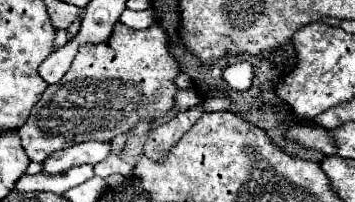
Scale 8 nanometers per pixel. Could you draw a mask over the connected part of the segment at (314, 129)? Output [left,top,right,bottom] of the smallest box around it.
[286,126,338,156]

